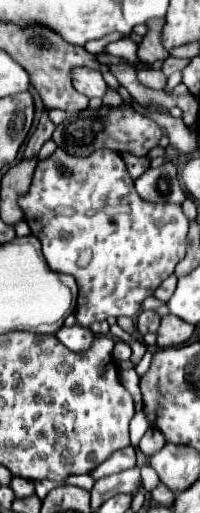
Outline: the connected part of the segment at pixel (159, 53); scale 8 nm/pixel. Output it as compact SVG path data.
M153 19L149 25L147 35L143 37L143 41L139 43L139 51L137 57L141 63L155 63L157 59L167 59L169 53L163 49L161 45L161 27L165 25L165 19Z

